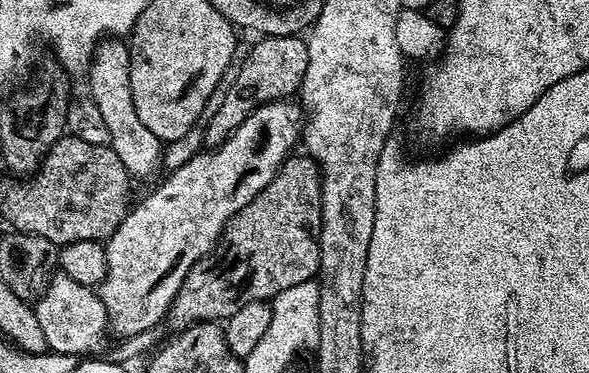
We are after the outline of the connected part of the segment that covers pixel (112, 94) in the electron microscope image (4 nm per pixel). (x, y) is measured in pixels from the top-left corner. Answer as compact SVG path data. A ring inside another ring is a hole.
M118 38L99 43L98 47L94 49L94 59L90 61L88 79L90 79L89 99L93 100L94 105L100 109L100 114L108 126L110 148L116 154L116 158L120 158L120 162L124 162L126 171L130 173L131 177L138 178L138 176L152 175L158 167L161 169L164 164L163 141L158 140L156 134L152 134L152 130L148 130L148 126L144 126L144 122L140 122L140 114L136 114L136 102L132 102L129 47Z

